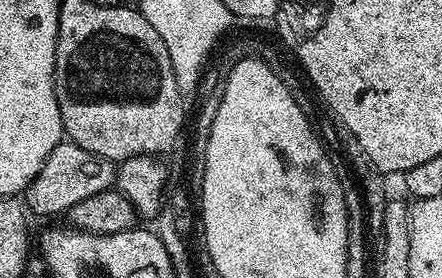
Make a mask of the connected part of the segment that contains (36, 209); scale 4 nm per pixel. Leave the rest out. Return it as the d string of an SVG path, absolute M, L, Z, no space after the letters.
M64 140L53 148L43 159L41 172L35 173L30 186L25 191L25 206L32 215L59 214L66 215L73 204L81 204L81 200L89 200L89 196L97 196L97 192L105 192L115 185L116 163L107 158L97 156L75 142Z

